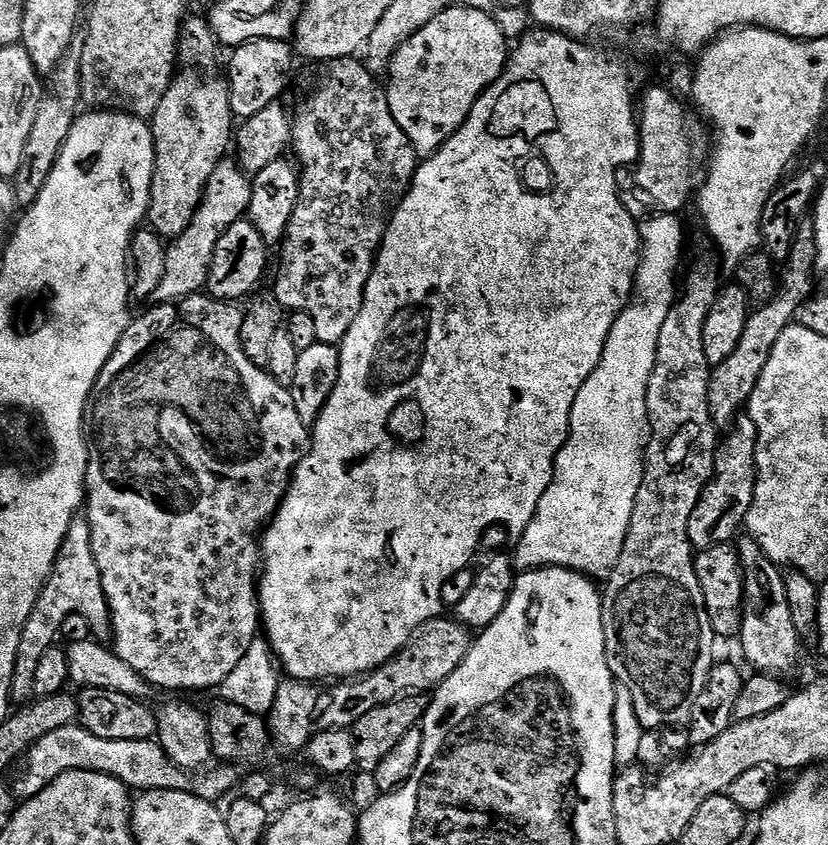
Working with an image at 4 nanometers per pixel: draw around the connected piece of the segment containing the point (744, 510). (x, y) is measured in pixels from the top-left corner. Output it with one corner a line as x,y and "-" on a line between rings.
742,414
725,436
728,437
725,440
723,437
716,449
716,473
706,486
698,506
694,506
694,514
690,514
690,542
696,550
735,541
736,531
745,527
748,511
754,502
758,430
750,417

